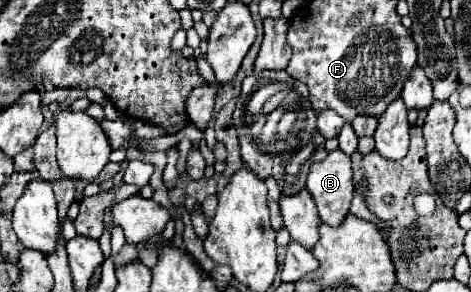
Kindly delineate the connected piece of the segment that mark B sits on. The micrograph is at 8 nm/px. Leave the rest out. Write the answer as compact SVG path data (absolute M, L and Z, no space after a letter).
M340 149L328 153L328 157L320 163L314 163L308 173L308 193L312 195L316 209L320 213L322 223L330 227L338 227L344 217L350 213L350 203L352 203L352 193L354 193L354 183L352 183L352 165L350 157L342 153Z

